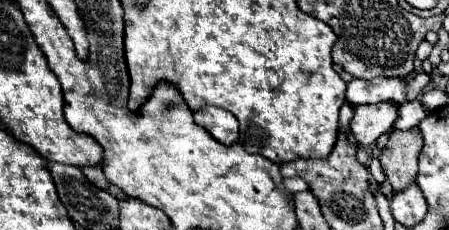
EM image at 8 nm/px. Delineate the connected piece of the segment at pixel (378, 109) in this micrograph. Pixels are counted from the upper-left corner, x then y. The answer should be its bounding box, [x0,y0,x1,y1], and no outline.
[350,102,398,146]

